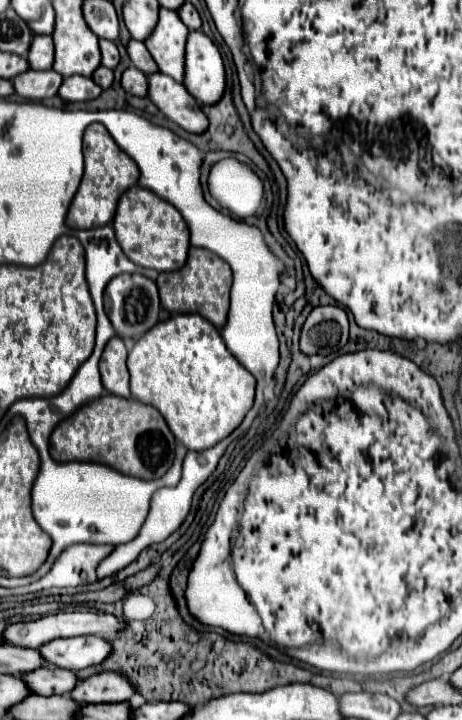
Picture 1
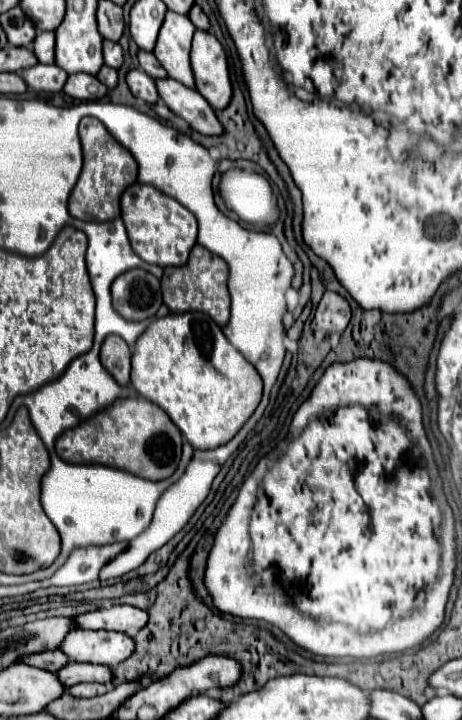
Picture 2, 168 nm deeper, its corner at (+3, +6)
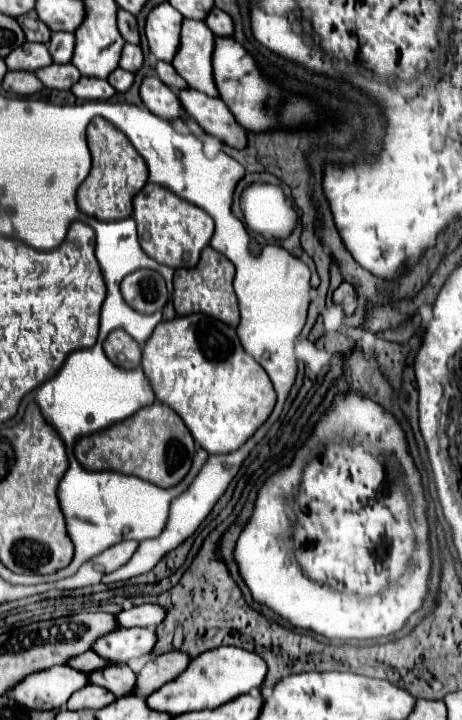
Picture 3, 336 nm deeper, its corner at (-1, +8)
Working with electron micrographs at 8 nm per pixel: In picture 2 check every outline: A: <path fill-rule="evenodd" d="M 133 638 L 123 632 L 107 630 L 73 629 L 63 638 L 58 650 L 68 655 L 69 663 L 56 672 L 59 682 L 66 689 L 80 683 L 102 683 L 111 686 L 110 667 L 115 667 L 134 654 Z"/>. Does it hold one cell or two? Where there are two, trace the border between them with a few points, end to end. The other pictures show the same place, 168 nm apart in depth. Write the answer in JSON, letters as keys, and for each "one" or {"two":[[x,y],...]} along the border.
{"A":{"two":[[70,661],[100,663],[110,666]]}}

